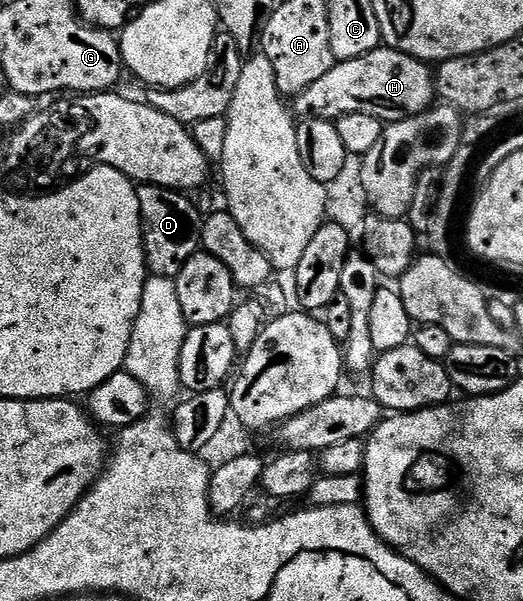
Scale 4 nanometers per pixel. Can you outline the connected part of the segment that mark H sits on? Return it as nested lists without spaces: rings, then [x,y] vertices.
[[[381,46],[374,50],[370,50],[370,54],[362,54],[362,58],[350,58],[349,60],[341,60],[333,63],[332,68],[330,70],[326,70],[326,74],[322,74],[322,78],[318,78],[318,82],[314,82],[310,86],[306,86],[306,90],[304,92],[300,92],[296,97],[294,97],[294,104],[296,104],[296,108],[294,106],[294,112],[297,117],[307,118],[310,120],[331,120],[334,122],[338,117],[345,116],[346,114],[374,114],[374,118],[378,118],[385,122],[391,122],[394,120],[405,120],[411,116],[417,116],[418,114],[428,111],[429,108],[433,107],[436,99],[437,94],[434,72],[433,69],[425,63],[425,61],[414,58],[405,52],[399,52],[396,48]]]

